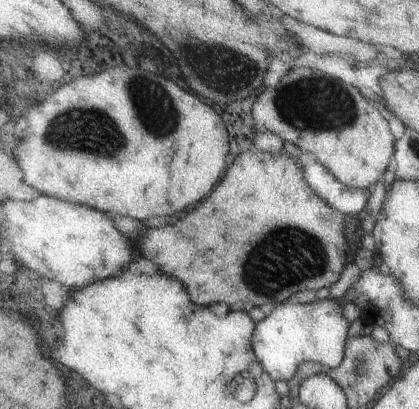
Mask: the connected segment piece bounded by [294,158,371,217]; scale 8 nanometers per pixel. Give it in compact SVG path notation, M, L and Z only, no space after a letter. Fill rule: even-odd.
M294 158L303 172L303 182L333 210L343 215L357 216L364 209L371 194L371 190L359 190L359 188L347 188L341 184L320 162L301 162Z

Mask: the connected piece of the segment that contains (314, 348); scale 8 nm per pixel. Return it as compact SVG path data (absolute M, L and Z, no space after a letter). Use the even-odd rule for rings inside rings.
M338 299L298 303L285 301L255 323L251 335L251 348L263 372L273 380L287 380L301 362L315 362L323 368L337 368L343 360L345 341L349 336L349 322L342 316L342 306Z

